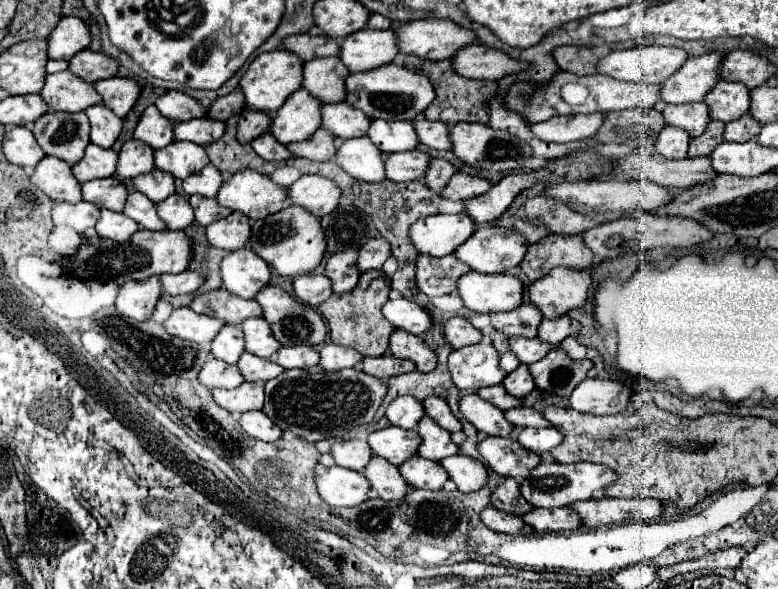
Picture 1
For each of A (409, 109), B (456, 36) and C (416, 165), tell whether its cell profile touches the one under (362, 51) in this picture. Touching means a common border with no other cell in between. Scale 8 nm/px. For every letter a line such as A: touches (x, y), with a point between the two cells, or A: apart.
A: touches (371, 68)
B: touches (395, 41)
C: apart

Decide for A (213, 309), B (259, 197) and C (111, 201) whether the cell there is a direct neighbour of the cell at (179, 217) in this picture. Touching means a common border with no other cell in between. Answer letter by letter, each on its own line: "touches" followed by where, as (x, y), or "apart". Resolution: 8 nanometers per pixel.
A: apart
B: apart
C: apart

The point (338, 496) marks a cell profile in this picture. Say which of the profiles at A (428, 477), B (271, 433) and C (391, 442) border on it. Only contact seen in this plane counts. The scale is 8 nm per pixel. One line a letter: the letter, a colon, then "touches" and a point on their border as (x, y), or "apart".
A: apart
B: apart
C: apart

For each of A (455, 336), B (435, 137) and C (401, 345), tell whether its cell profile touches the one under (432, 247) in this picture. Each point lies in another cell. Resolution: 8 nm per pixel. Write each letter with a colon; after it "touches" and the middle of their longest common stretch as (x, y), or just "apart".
A: apart
B: apart
C: apart

